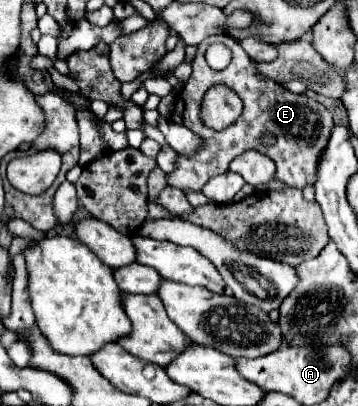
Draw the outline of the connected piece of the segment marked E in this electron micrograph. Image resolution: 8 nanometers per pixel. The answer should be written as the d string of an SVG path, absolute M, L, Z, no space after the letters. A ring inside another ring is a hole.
M227 34L209 36L207 40L201 42L201 46L197 48L197 56L193 60L193 74L187 80L187 84L183 86L171 118L173 118L173 122L193 130L205 144L192 158L178 154L175 170L167 174L167 184L173 188L179 188L179 190L185 190L185 192L201 190L212 177L228 171L229 164L237 154L242 154L249 149L259 150L261 154L269 156L277 164L277 180L281 180L287 188L301 190L309 184L315 184L317 164L319 164L319 158L323 156L323 152L327 148L325 144L329 144L329 136L331 136L331 120L327 120L327 108L323 104L311 100L307 94L291 94L285 88L281 88L277 82L273 82L271 78L265 78L257 70L257 66L245 56L239 42ZM213 42L223 42L233 52L231 64L221 72L211 70L205 62L205 50ZM217 84L231 88L243 102L243 112L241 112L239 120L223 131L210 129L201 120L201 102L203 102L205 90L209 90L211 86L217 86ZM267 132L275 136L275 144L261 142L263 134L267 134Z

